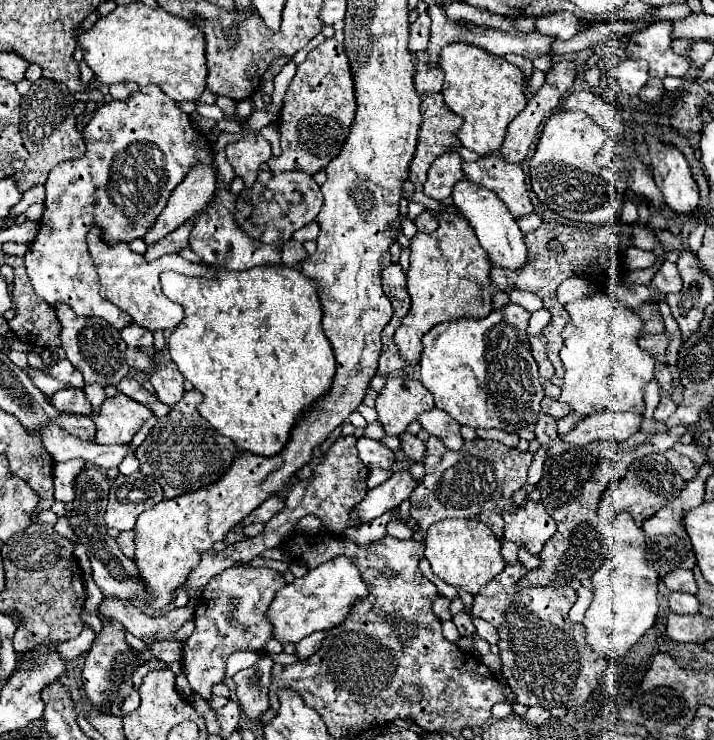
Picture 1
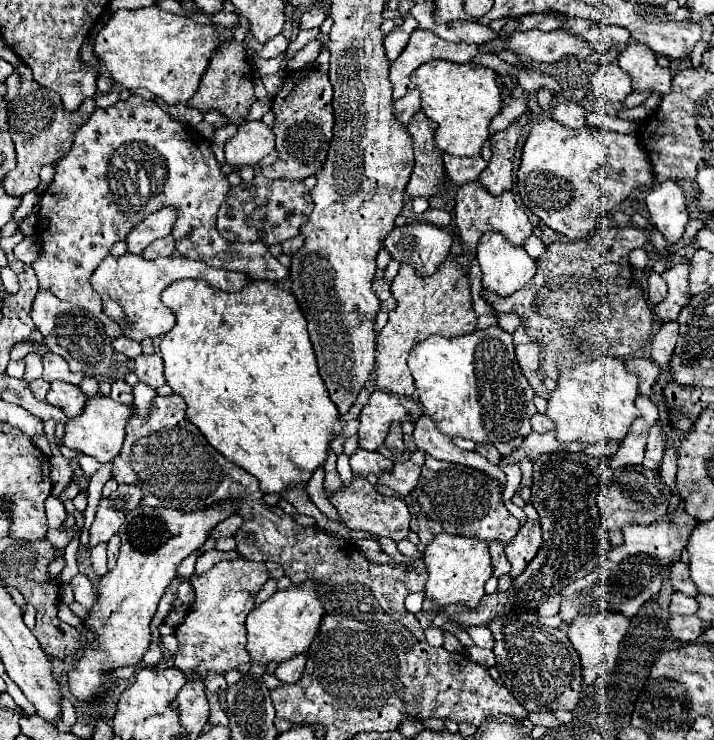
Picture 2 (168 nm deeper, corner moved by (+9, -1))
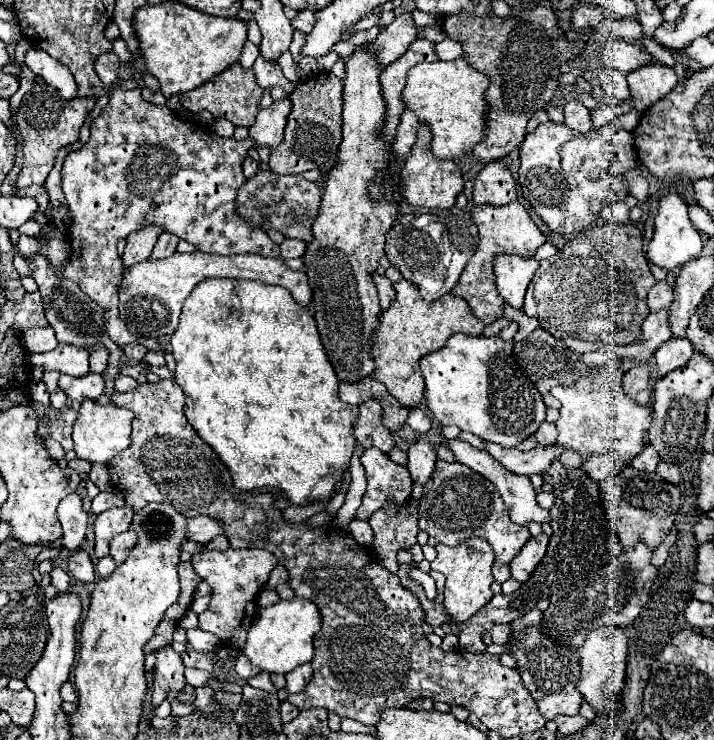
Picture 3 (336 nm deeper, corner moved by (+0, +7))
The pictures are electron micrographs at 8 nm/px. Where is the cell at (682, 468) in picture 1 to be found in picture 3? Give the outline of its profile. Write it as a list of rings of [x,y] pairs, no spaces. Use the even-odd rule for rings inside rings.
[[[650,445],[632,461],[632,467],[640,469],[640,471],[648,471],[648,473],[654,473],[656,465],[658,465],[658,457]]]

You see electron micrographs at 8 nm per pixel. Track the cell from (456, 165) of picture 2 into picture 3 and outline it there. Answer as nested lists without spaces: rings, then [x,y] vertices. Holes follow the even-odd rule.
[[[524,3],[510,17],[448,15],[442,19],[442,29],[448,33],[448,39],[462,45],[462,59],[490,77],[490,87],[484,91],[484,99],[488,101],[484,141],[472,149],[474,157],[482,163],[506,157],[524,141],[528,119],[548,107],[558,89],[560,67],[588,49],[588,43],[572,41],[566,35],[552,7],[544,3]]]

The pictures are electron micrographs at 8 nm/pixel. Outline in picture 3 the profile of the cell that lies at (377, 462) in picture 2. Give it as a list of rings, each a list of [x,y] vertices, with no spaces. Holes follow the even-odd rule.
[[[374,447],[366,449],[360,461],[366,469],[368,489],[356,513],[356,519],[368,521],[378,509],[386,507],[388,503],[402,507],[408,501],[412,495],[412,479],[406,467],[396,465],[388,455]]]

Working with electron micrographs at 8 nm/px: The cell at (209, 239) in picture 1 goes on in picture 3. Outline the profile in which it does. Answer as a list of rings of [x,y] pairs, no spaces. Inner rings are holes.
[[[112,85],[108,91],[108,105],[94,119],[90,127],[90,141],[80,149],[66,157],[62,167],[62,191],[68,199],[68,209],[72,217],[70,227],[70,245],[72,255],[64,265],[64,271],[56,269],[64,279],[72,279],[78,287],[104,309],[106,333],[118,345],[136,343],[136,337],[128,331],[126,323],[118,317],[118,285],[122,277],[122,259],[116,253],[118,239],[126,239],[130,233],[158,225],[165,232],[174,234],[200,251],[206,253],[244,253],[256,251],[264,257],[278,257],[280,249],[270,241],[266,231],[260,227],[252,227],[236,213],[236,193],[246,183],[242,173],[242,161],[248,157],[248,151],[256,147],[252,137],[242,141],[224,139],[212,133],[210,128],[201,124],[178,119],[166,105],[148,103],[140,89],[122,89],[120,85]]]

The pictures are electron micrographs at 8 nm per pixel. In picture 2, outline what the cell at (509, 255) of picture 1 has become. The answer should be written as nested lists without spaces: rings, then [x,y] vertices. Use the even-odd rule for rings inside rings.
[[[487,231],[481,235],[477,243],[477,259],[483,273],[483,287],[501,297],[515,293],[535,275],[535,261],[527,255],[527,251],[523,247],[507,243],[507,239],[497,231]]]

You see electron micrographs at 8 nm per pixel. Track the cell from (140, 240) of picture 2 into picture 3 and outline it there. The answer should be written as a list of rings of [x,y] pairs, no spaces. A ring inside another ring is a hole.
[[[146,227],[146,229],[134,231],[132,235],[128,235],[126,249],[124,249],[124,255],[122,255],[124,267],[130,269],[132,265],[136,265],[140,261],[146,261],[152,253],[154,243],[156,243],[160,233],[162,233],[160,227]]]

